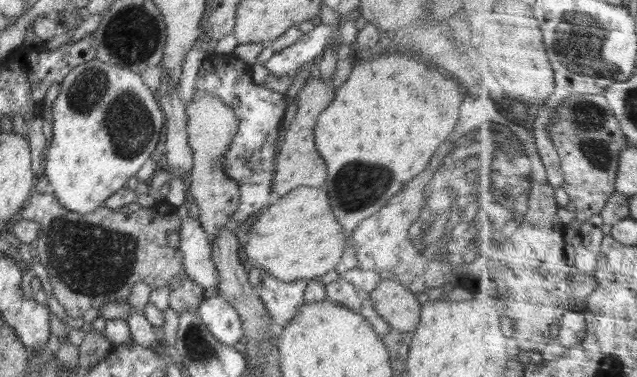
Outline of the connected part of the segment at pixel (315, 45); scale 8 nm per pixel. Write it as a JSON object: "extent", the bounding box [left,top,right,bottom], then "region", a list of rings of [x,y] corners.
{"extent":[264,23,340,78],"region":[[[321,23],[308,33],[303,33],[301,39],[290,47],[273,52],[264,67],[272,76],[294,78],[302,65],[316,61],[318,55],[322,55],[330,44],[336,43],[340,43],[339,25]]]}

